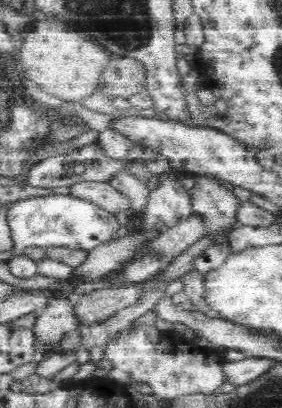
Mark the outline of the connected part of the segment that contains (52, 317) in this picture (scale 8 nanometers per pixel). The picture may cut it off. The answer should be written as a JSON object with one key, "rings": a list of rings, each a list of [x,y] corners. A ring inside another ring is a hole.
{"rings":[[[55,297],[37,314],[32,334],[37,344],[48,349],[57,348],[66,333],[77,329],[77,320],[73,315],[71,300]]]}

